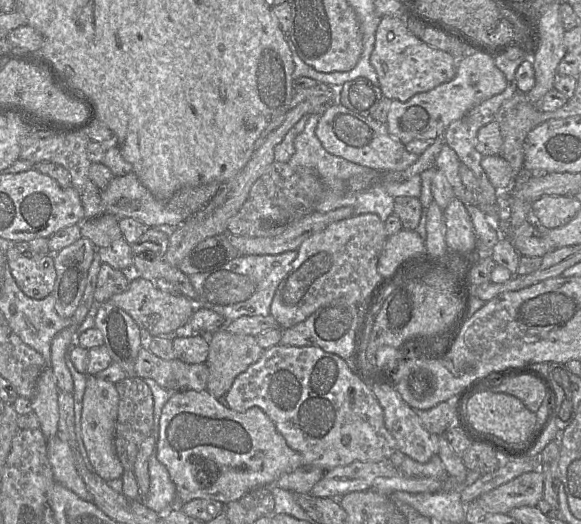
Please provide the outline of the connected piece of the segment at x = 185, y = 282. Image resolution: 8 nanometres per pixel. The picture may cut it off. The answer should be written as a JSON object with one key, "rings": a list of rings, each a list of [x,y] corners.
{"rings":[[[134,255],[132,274],[150,281],[166,279],[176,286],[180,294],[196,305],[196,291],[186,274],[177,267],[168,264],[164,259],[151,259],[144,255]]]}

